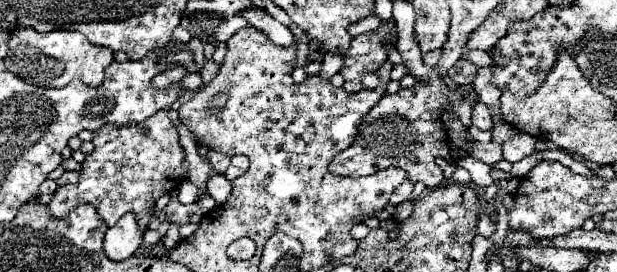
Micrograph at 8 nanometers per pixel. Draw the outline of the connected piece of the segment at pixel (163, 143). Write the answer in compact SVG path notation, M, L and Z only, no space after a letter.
M157 111L147 121L135 125L103 125L93 133L93 145L93 153L89 153L81 165L79 181L59 187L53 195L49 211L55 219L65 219L73 209L89 203L107 227L113 227L125 213L133 213L139 227L147 229L155 201L169 195L187 179L179 135L167 111Z

